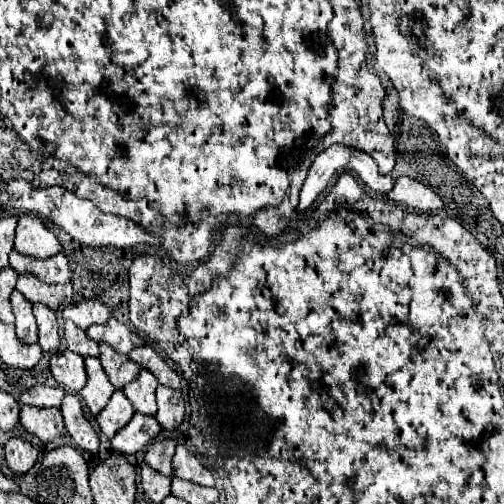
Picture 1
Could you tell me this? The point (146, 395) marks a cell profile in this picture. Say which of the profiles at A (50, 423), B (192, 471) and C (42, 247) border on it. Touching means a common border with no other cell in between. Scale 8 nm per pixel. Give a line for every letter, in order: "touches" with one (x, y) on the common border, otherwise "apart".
A: apart
B: apart
C: apart

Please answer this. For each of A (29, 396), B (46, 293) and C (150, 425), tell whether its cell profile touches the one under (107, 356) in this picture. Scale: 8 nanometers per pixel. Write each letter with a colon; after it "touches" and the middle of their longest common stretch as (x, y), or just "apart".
A: apart
B: apart
C: apart

